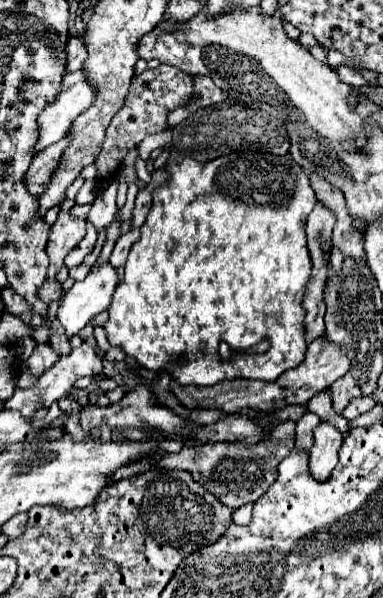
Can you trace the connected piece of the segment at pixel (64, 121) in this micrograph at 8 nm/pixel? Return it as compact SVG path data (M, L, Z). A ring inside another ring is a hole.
M86 70L66 74L62 80L62 92L58 94L56 102L46 106L38 118L40 140L36 150L44 150L46 146L64 138L66 130L70 130L70 122L74 122L82 110L88 110L90 102L94 102L94 86L86 82Z

